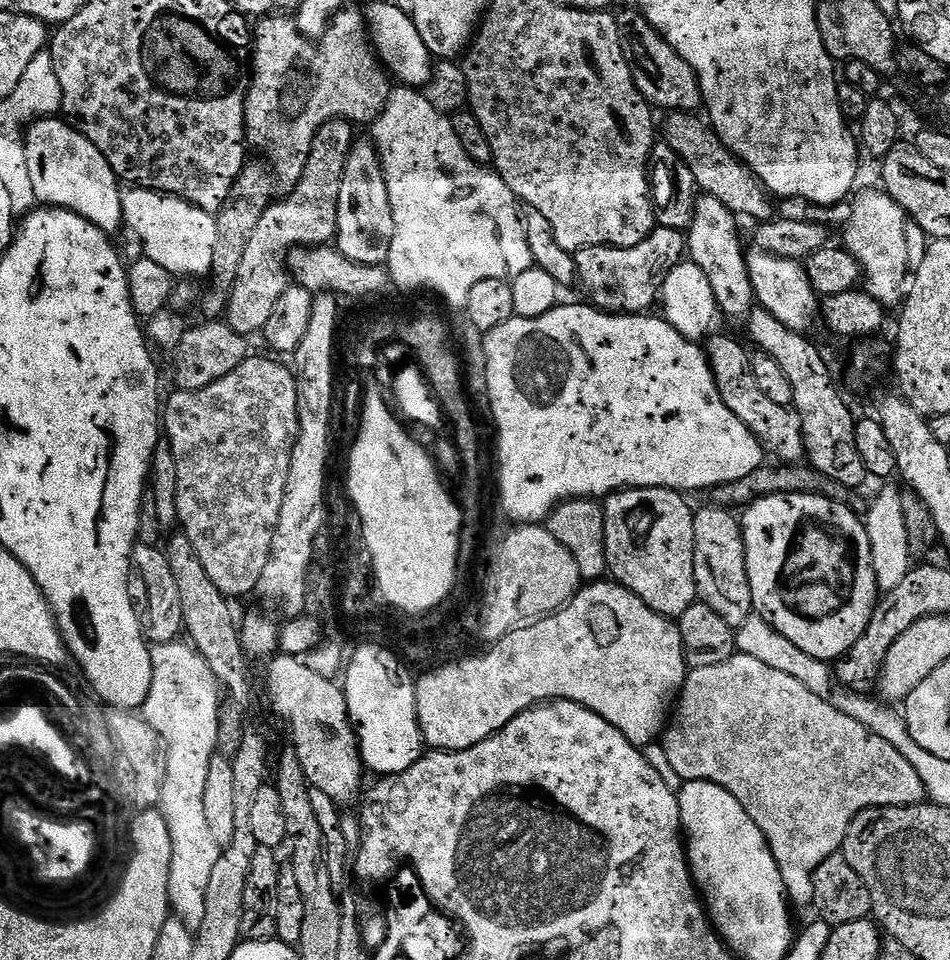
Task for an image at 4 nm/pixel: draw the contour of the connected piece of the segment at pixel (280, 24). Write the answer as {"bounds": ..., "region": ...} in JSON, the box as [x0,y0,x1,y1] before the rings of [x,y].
{"bounds":[244,6,394,190],"region":[[[351,6],[341,8],[333,16],[332,23],[329,24],[319,43],[313,42],[308,37],[303,36],[296,28],[295,19],[289,18],[284,14],[273,14],[263,17],[257,24],[260,25],[255,25],[254,28],[254,47],[250,61],[250,79],[248,82],[248,93],[244,99],[244,134],[247,143],[251,147],[253,144],[265,156],[261,157],[266,161],[268,167],[272,169],[272,175],[276,177],[277,181],[283,187],[285,184],[285,189],[291,190],[296,187],[296,183],[302,178],[302,170],[306,170],[306,158],[310,158],[310,146],[314,142],[318,130],[322,130],[325,122],[341,119],[347,120],[356,126],[359,126],[359,124],[365,124],[365,126],[375,124],[377,118],[382,114],[382,110],[388,105],[388,100],[392,97],[394,84],[384,65],[376,57],[376,51],[372,49],[372,41],[368,39],[368,26],[364,22],[364,14],[359,7],[357,9],[351,8]]]}

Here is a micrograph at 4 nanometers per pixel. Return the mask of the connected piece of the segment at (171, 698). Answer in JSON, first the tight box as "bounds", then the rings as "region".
{"bounds":[142,642,222,930],"region":[[[173,642],[153,644],[152,681],[150,694],[142,705],[142,715],[164,741],[166,749],[166,778],[162,786],[158,811],[166,818],[166,830],[170,830],[170,882],[168,883],[168,902],[171,911],[186,926],[198,930],[202,918],[206,918],[206,886],[210,886],[210,874],[214,871],[222,849],[214,838],[206,822],[202,797],[206,790],[206,774],[210,770],[212,757],[217,755],[219,708],[222,701],[220,683],[214,678],[206,658],[202,658],[191,643]]]}

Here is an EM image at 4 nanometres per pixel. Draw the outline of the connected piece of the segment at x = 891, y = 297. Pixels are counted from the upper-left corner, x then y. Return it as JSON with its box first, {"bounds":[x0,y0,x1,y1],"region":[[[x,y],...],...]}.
{"bounds":[842,187,914,310],"region":[[[879,187],[876,188],[855,193],[851,201],[850,218],[842,228],[842,233],[844,232],[842,244],[860,263],[863,291],[884,305],[885,309],[892,310],[896,303],[897,307],[905,299],[904,279],[910,276],[910,265],[914,260],[913,249],[908,246],[910,221],[904,215],[902,206],[894,202],[894,198],[890,198],[888,193]]]}

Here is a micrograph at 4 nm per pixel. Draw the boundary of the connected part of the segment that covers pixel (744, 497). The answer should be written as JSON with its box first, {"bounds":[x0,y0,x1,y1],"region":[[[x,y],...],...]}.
{"bounds":[710,462,870,518],"region":[[[765,462],[759,468],[754,469],[746,478],[735,480],[733,484],[721,484],[719,488],[711,489],[710,492],[710,496],[716,499],[713,501],[719,507],[732,510],[743,510],[758,498],[774,494],[814,494],[822,498],[830,498],[834,502],[845,504],[851,512],[855,512],[861,518],[867,517],[870,503],[869,497],[863,496],[865,494],[863,491],[842,486],[842,482],[834,482],[834,478],[826,478],[826,474],[822,474],[804,462],[799,464]]]}

